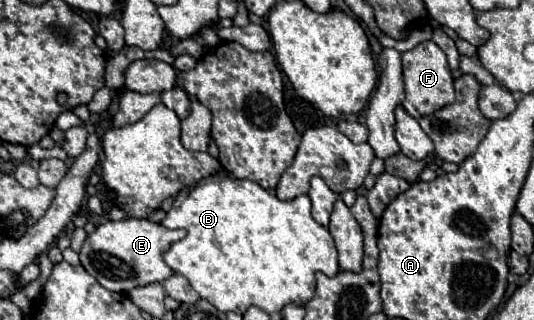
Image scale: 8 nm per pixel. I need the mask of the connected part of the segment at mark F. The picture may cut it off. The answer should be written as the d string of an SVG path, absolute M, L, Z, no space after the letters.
M432 40L420 42L416 48L404 52L402 66L404 66L404 86L406 86L406 98L402 106L416 120L454 102L454 80L446 62L446 54Z

